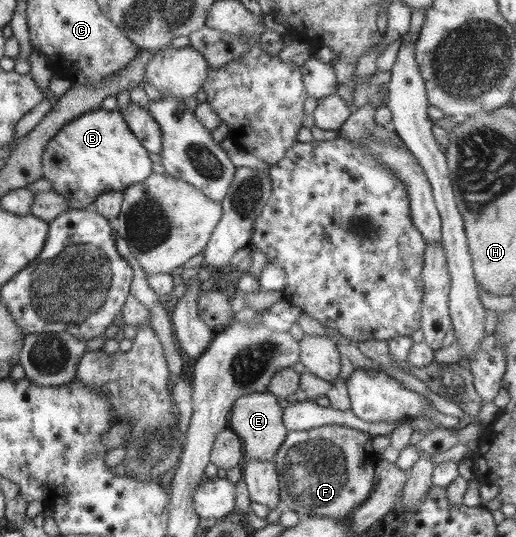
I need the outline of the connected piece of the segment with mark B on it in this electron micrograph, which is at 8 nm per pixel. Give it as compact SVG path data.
M97 108L76 116L72 121L63 124L60 131L52 136L42 154L42 175L52 183L52 190L66 198L72 210L90 208L94 200L103 193L123 191L128 186L144 181L152 173L152 160L148 150L140 139L130 131L118 109L104 110Z

